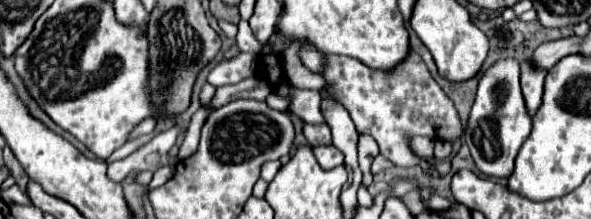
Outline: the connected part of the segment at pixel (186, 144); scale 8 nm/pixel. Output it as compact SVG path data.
M208 104L200 106L200 110L194 112L194 116L192 116L192 120L190 120L190 124L188 124L188 132L186 132L184 142L182 142L182 146L180 146L180 152L178 152L178 158L180 158L180 160L186 160L188 156L192 156L192 154L196 152L196 148L198 148L198 138L200 138L200 130L202 130L206 118L210 116L210 112L214 112L214 108L208 110Z

